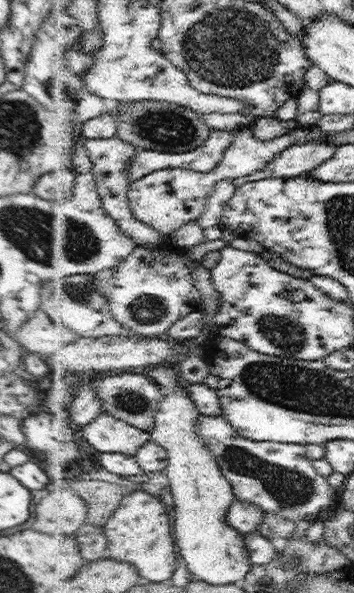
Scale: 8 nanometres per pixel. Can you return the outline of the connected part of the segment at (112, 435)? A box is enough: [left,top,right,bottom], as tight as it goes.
[83,411,152,455]

